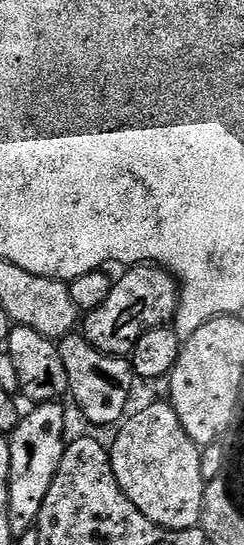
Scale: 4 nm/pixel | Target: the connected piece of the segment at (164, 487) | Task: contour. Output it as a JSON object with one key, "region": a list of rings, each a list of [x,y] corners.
{"region":[[[166,400],[155,401],[144,409],[139,409],[130,414],[118,426],[119,434],[115,442],[110,442],[109,452],[113,475],[117,475],[117,483],[121,483],[121,491],[153,523],[166,529],[193,529],[203,519],[203,491],[205,482],[201,475],[200,446],[181,427],[181,419],[177,419],[177,411]]]}

